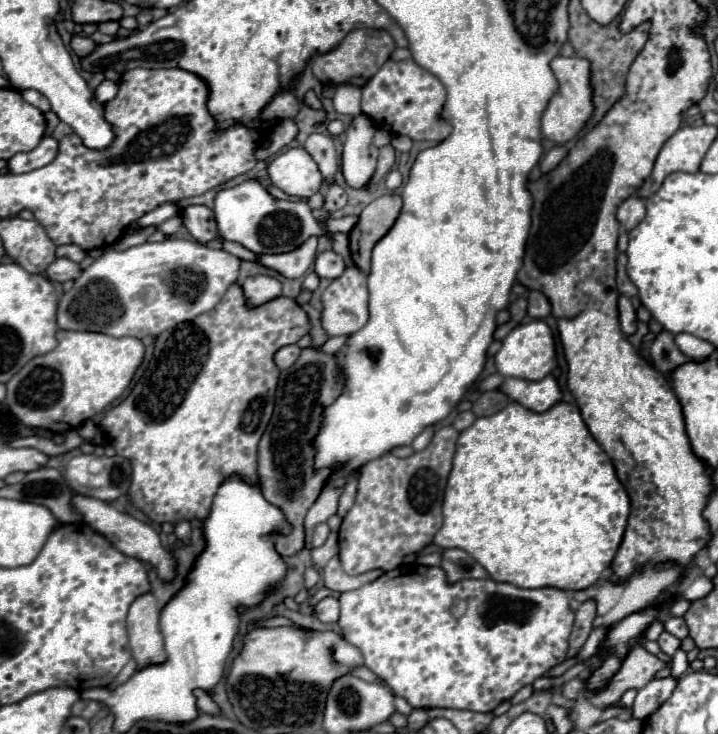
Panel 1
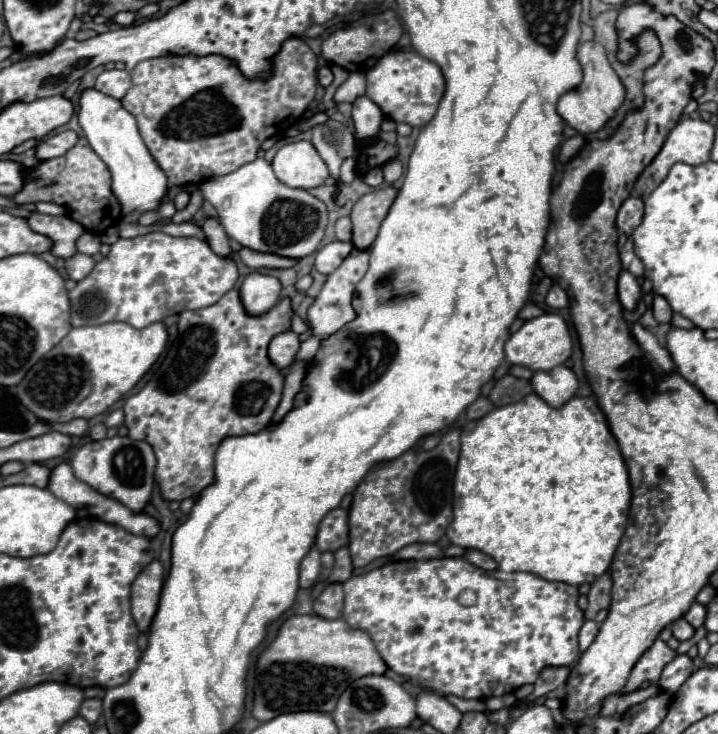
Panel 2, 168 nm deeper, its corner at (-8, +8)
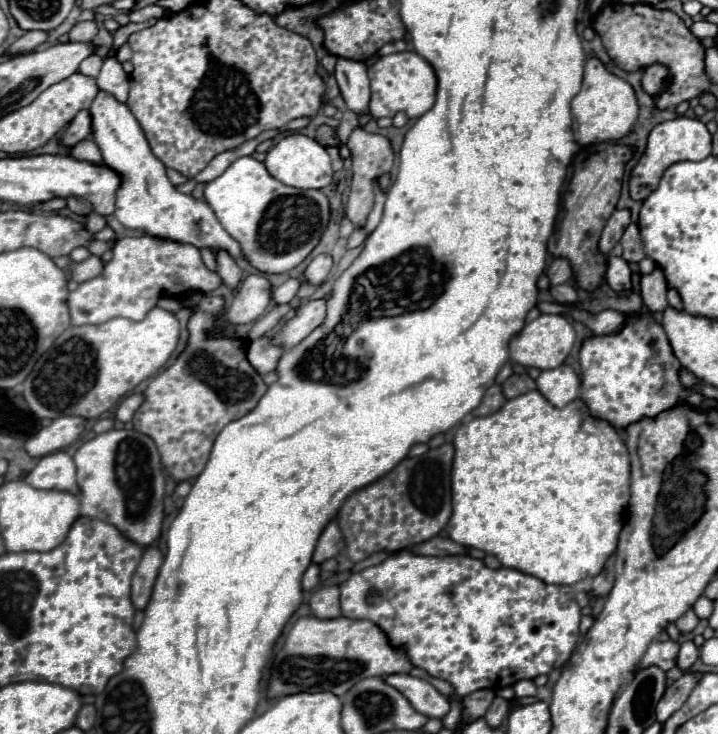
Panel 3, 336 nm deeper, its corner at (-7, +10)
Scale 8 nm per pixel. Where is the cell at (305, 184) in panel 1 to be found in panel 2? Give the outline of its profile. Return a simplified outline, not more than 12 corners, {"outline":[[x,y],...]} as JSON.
{"outline":[[311,142],[279,148],[275,176],[291,188],[317,188],[329,170]]}

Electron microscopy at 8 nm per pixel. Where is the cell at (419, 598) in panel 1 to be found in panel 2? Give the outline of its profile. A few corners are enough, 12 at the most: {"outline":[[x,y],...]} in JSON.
{"outline":[[465,558],[345,584],[341,618],[437,694],[571,666],[579,590]]}

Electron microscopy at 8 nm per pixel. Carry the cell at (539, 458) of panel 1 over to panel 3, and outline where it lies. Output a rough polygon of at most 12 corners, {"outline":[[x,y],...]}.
{"outline":[[538,390],[454,436],[448,536],[546,584],[618,546],[630,456]]}

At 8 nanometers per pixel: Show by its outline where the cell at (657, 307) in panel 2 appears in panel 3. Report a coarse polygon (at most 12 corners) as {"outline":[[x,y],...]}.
{"outline":[[660,268],[640,276],[640,296],[650,312],[668,306]]}

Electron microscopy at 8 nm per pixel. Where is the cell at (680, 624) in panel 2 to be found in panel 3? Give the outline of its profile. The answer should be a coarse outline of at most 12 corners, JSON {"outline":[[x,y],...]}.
{"outline":[[690,608],[676,620],[680,632],[692,632],[698,616]]}

